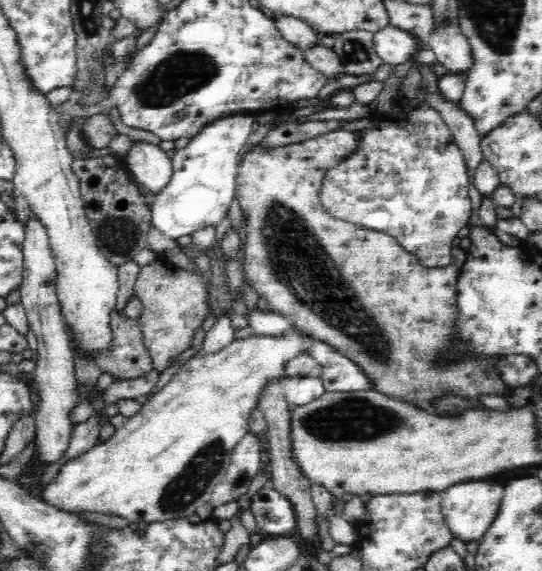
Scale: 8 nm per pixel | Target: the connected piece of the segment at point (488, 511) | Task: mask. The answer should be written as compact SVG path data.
M484 479L458 482L440 493L442 516L453 537L461 539L465 544L471 541L479 543L502 507L504 489L504 485Z

